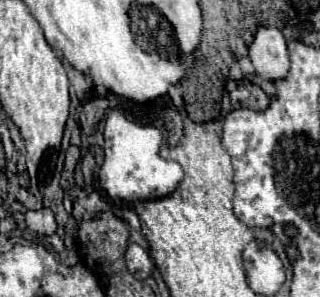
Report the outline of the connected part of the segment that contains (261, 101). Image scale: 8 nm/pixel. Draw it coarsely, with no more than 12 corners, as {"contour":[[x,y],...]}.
{"contour":[[247,85],[249,99],[235,107],[265,111],[269,97],[257,87]]}

